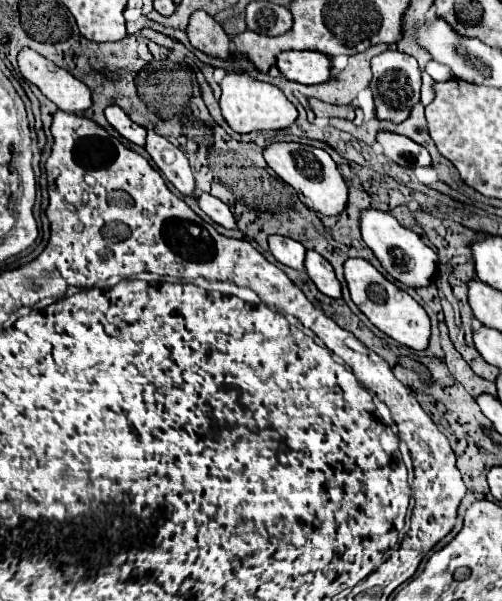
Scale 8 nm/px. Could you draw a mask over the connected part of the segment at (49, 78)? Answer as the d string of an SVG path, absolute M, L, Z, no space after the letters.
M25 47L19 53L19 71L23 79L37 85L39 91L53 101L61 111L77 113L91 107L91 91L69 71L59 69L53 61Z

